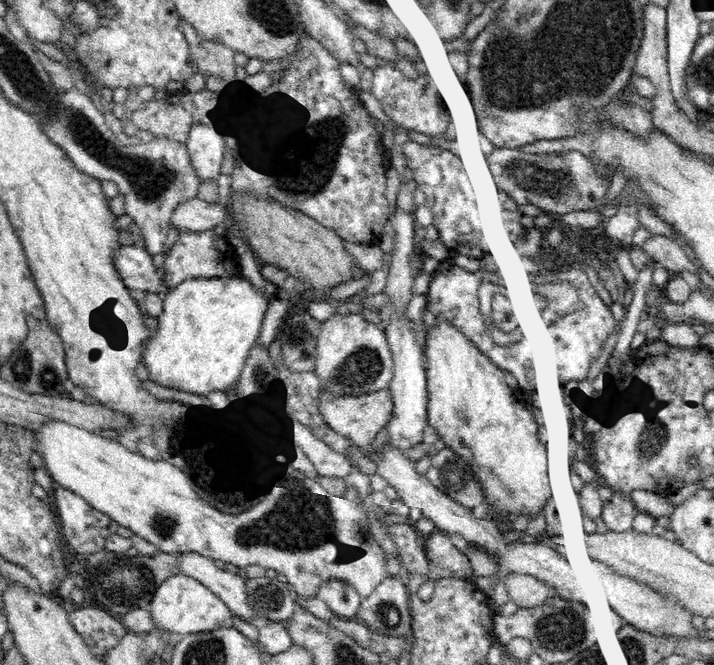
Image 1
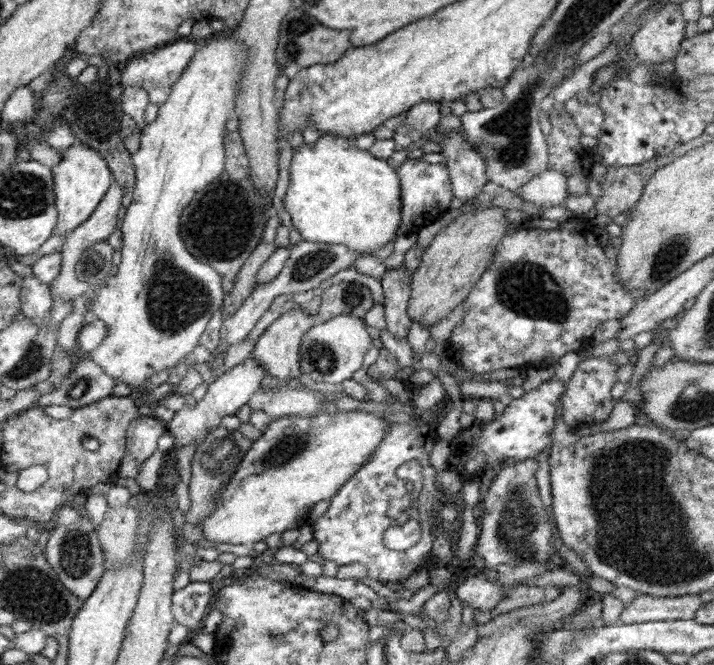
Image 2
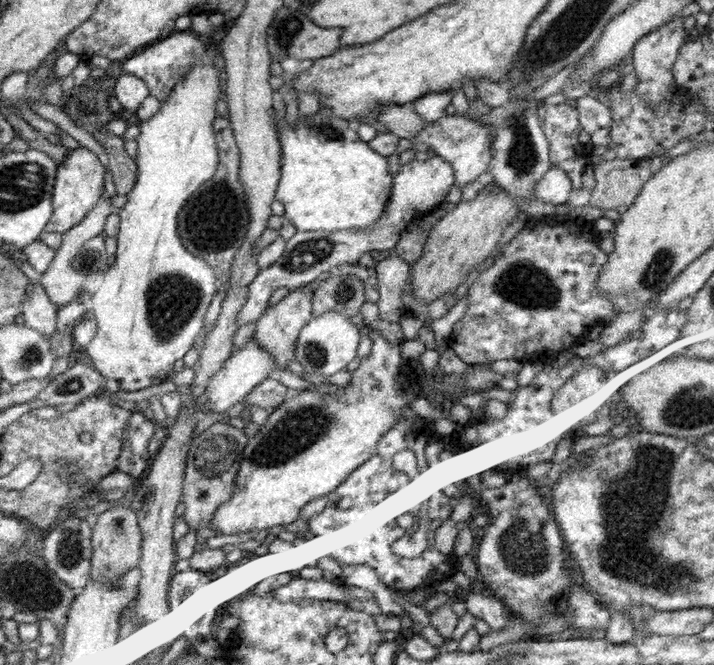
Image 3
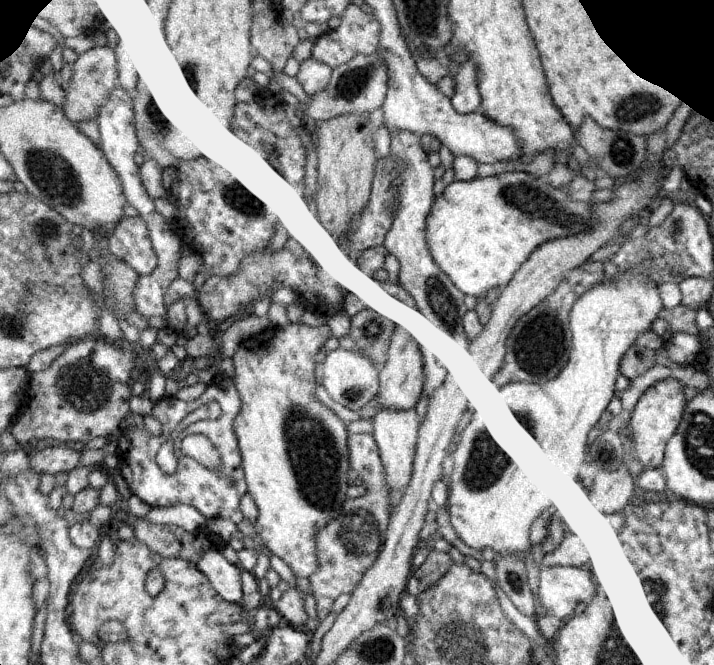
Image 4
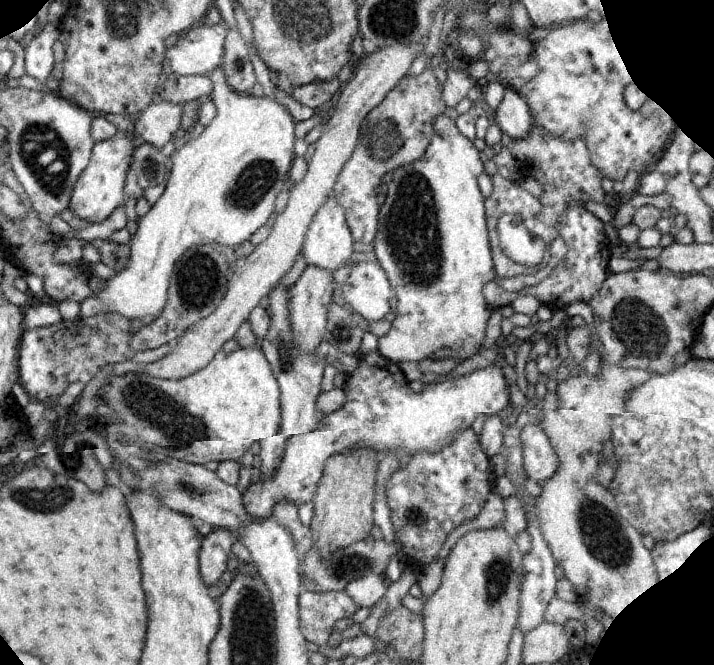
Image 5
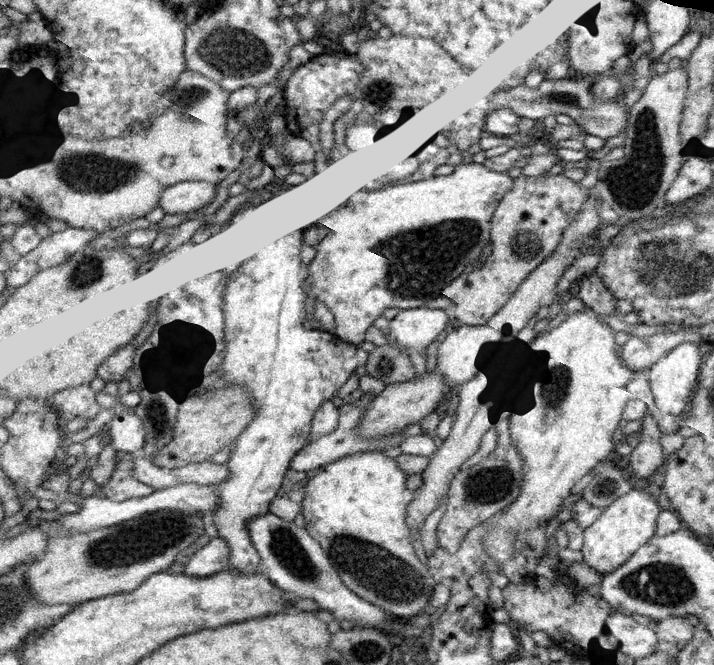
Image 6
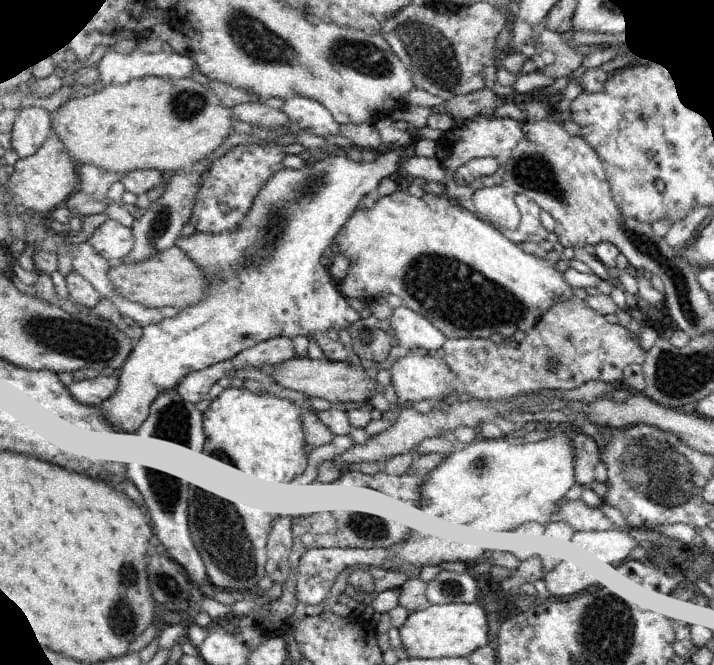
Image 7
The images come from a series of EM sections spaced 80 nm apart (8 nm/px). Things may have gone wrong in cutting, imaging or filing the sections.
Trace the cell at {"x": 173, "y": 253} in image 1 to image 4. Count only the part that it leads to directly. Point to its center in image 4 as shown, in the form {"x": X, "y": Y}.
{"x": 439, "y": 302}

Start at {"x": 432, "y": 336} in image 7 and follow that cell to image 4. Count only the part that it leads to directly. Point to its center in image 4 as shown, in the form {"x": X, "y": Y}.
{"x": 352, "y": 380}

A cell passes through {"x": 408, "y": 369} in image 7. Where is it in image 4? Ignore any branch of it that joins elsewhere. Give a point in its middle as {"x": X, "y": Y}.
{"x": 394, "y": 432}

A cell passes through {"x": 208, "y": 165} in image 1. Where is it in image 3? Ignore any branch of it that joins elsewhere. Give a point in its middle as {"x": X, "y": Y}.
{"x": 555, "y": 188}

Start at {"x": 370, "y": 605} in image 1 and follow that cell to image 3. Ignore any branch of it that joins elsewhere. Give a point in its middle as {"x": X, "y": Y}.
{"x": 82, "y": 381}

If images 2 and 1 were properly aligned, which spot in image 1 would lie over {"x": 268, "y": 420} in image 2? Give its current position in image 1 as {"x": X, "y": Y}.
{"x": 427, "y": 426}

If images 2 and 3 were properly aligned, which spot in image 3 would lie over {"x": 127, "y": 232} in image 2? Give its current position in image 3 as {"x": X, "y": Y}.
{"x": 123, "y": 225}

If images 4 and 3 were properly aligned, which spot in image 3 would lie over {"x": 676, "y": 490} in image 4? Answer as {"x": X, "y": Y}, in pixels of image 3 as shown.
{"x": 12, "y": 240}

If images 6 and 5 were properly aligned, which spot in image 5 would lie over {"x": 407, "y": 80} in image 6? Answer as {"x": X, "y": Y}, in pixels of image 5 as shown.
{"x": 557, "y": 182}

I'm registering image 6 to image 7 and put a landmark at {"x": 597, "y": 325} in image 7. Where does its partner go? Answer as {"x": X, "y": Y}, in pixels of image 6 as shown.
{"x": 539, "y": 187}

